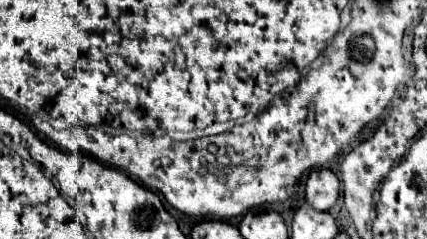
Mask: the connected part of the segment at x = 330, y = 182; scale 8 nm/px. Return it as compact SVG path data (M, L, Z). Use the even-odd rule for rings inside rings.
M319 167L313 169L307 177L307 203L315 205L319 211L329 211L339 197L339 179L337 175L327 169Z

